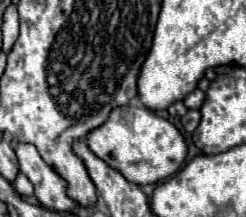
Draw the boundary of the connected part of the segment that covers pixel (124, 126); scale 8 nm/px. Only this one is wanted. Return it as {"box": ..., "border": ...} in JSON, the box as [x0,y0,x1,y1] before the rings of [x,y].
{"box":[87,106,187,186],"border":[[[125,106],[117,108],[117,112],[111,112],[109,120],[101,128],[89,132],[87,146],[107,166],[121,172],[127,182],[137,186],[157,184],[173,176],[183,168],[187,158],[187,144],[183,134],[169,120],[157,116],[145,106]]]}

